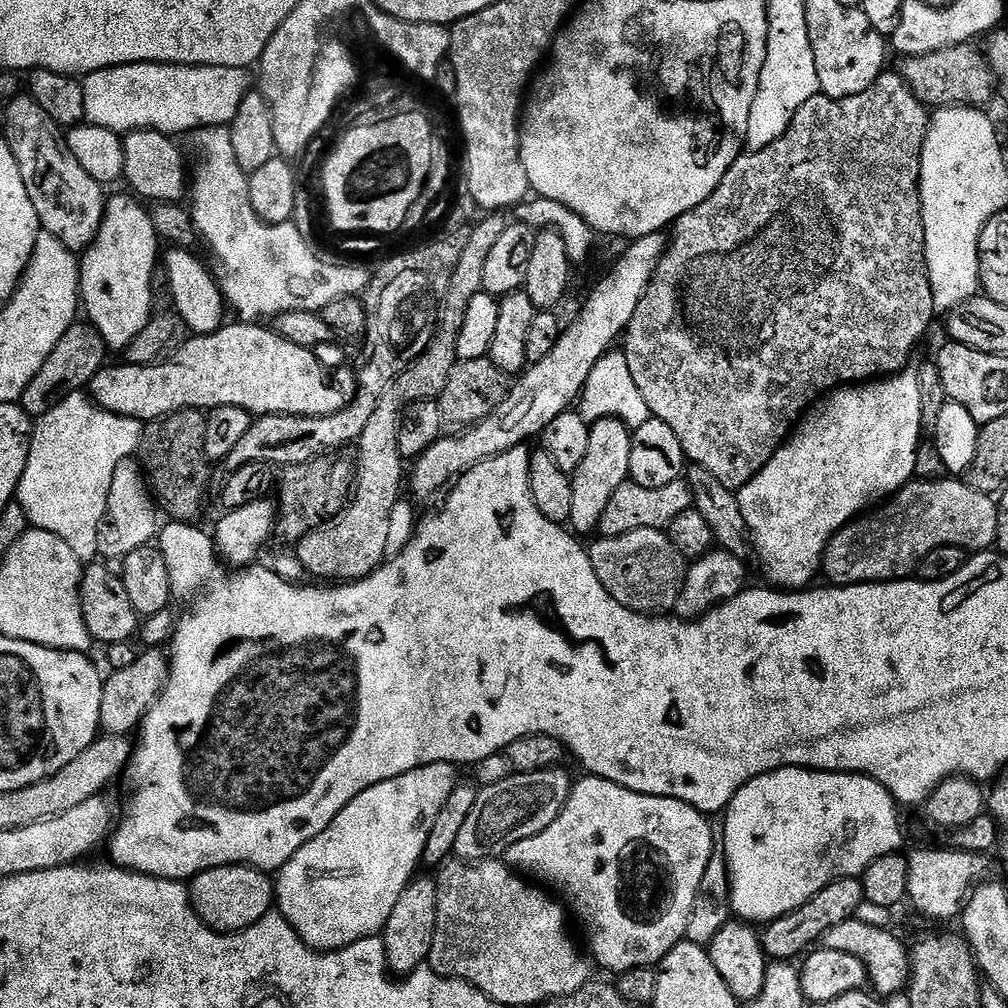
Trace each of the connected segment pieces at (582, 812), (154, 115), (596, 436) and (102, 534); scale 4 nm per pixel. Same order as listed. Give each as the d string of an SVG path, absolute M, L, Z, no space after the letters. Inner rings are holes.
M591 774L585 775L583 778L585 780L577 779L573 783L572 793L562 810L562 814L558 814L558 818L554 818L554 822L550 822L550 826L546 826L546 830L542 830L539 836L531 836L526 841L526 846L508 849L506 853L507 863L517 873L527 874L529 877L541 876L542 879L549 880L554 887L560 888L561 894L559 893L559 895L566 901L571 915L575 919L577 916L584 923L585 930L588 931L589 949L587 948L587 951L597 965L600 963L606 971L612 972L611 974L659 965L660 959L666 954L670 954L670 950L674 950L674 946L680 943L686 934L686 922L690 918L690 910L694 910L694 894L698 894L698 886L702 883L702 874L706 874L706 866L714 851L712 828L708 825L709 817L694 806L690 806L686 802L678 802L674 798L635 792Z
M123 64L117 68L98 70L83 77L86 98L85 121L102 126L111 132L127 134L141 130L160 132L163 136L180 138L180 135L197 132L199 128L231 125L242 98L250 91L249 73L230 66L193 66L191 64Z
M600 420L592 425L586 458L583 459L582 466L571 473L574 507L570 510L570 528L577 537L591 537L599 529L602 510L606 510L614 490L629 483L631 445L632 432L621 420Z
M135 457L122 459L114 470L106 514L98 528L100 556L106 560L116 557L123 559L134 550L147 547L157 535L160 526L158 518L160 519L158 508L139 461Z

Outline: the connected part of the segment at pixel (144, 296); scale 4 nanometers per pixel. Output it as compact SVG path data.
M127 195L107 197L96 241L85 250L80 260L83 315L84 312L88 315L85 316L87 323L95 328L105 344L120 350L128 349L130 342L146 330L154 315L152 277L158 269L158 253L162 248L162 241L154 230L151 211L135 195Z

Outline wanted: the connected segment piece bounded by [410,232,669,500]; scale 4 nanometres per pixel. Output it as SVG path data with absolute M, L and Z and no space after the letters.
M664 232L646 234L642 238L631 241L628 249L617 258L612 264L612 269L595 286L589 294L582 310L578 316L560 333L560 338L554 350L542 358L542 362L528 364L519 376L515 377L514 383L509 387L506 398L491 412L482 422L478 422L473 428L467 428L465 432L459 434L448 434L436 440L422 455L415 457L413 466L410 468L410 484L412 480L412 492L420 500L428 500L435 492L443 493L457 478L464 475L474 466L486 462L495 456L501 456L504 452L512 448L527 445L527 440L535 441L540 433L558 418L558 414L569 411L583 395L586 379L590 376L590 371L600 361L605 353L611 351L614 339L616 341L628 328L630 320L637 310L638 302L641 301L648 289L649 282L654 278L658 268L658 262L664 257L664 252L668 249L669 237Z

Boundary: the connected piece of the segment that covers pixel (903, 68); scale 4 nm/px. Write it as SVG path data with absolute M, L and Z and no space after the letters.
M971 43L943 48L925 56L906 56L899 61L898 75L910 86L910 90L929 109L939 110L953 106L971 106L983 109L994 100L996 75L990 70L987 55Z

